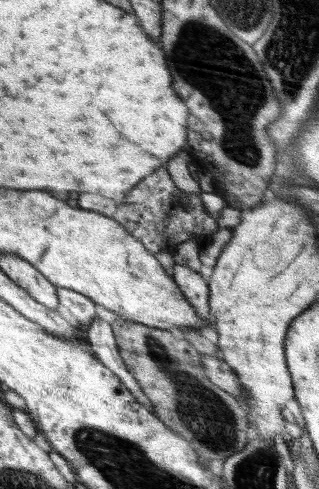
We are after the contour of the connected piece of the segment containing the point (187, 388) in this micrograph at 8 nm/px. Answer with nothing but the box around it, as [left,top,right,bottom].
[110,316,249,461]

